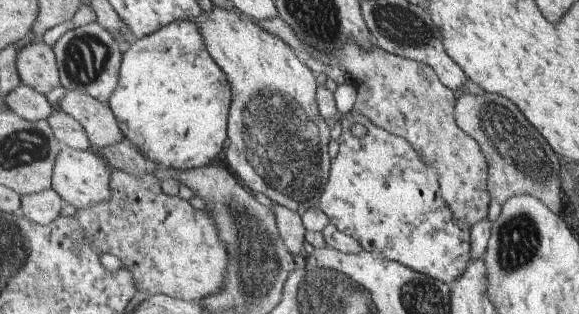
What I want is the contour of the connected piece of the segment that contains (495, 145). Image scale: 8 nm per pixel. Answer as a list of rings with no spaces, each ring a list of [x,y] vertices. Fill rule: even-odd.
[[[488,92],[481,95],[463,94],[457,99],[455,117],[457,123],[478,141],[487,157],[487,185],[492,198],[503,205],[516,195],[534,195],[555,213],[560,212],[560,157],[515,102],[508,97]]]

